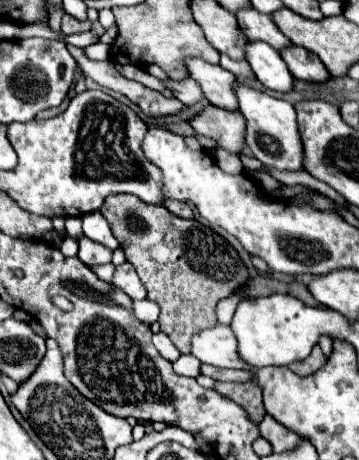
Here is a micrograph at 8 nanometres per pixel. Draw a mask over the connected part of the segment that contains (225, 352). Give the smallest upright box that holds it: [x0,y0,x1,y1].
[192,325,248,369]

